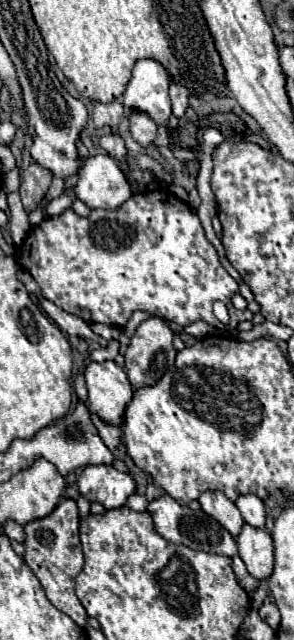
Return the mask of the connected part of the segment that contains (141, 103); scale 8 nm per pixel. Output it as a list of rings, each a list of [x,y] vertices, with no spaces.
[[[138,60],[132,70],[132,80],[128,82],[122,104],[128,112],[142,110],[150,114],[156,120],[156,124],[164,124],[172,114],[168,86],[170,76],[158,60]]]

